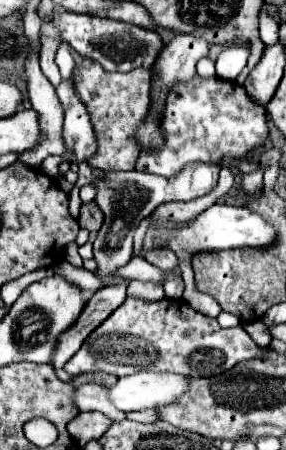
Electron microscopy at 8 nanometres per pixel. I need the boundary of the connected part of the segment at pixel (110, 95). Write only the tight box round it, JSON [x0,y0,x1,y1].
[71,57,151,171]

